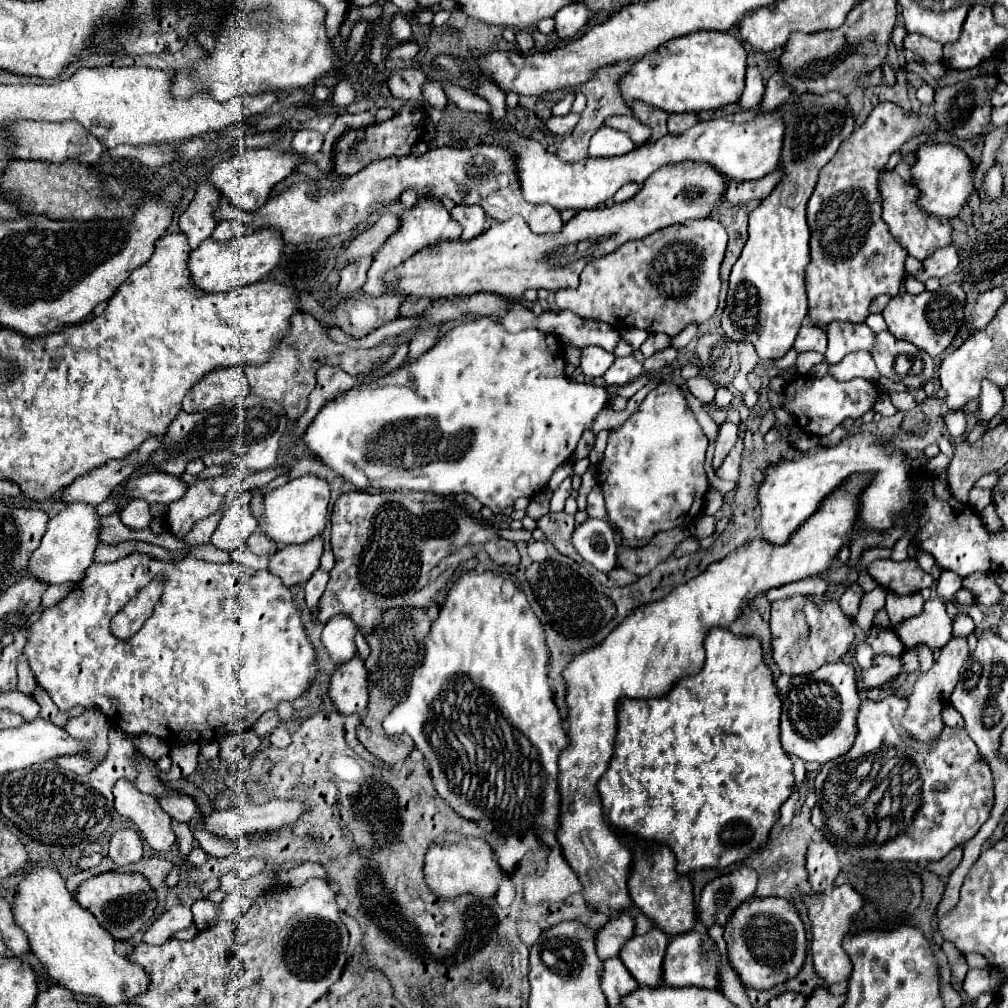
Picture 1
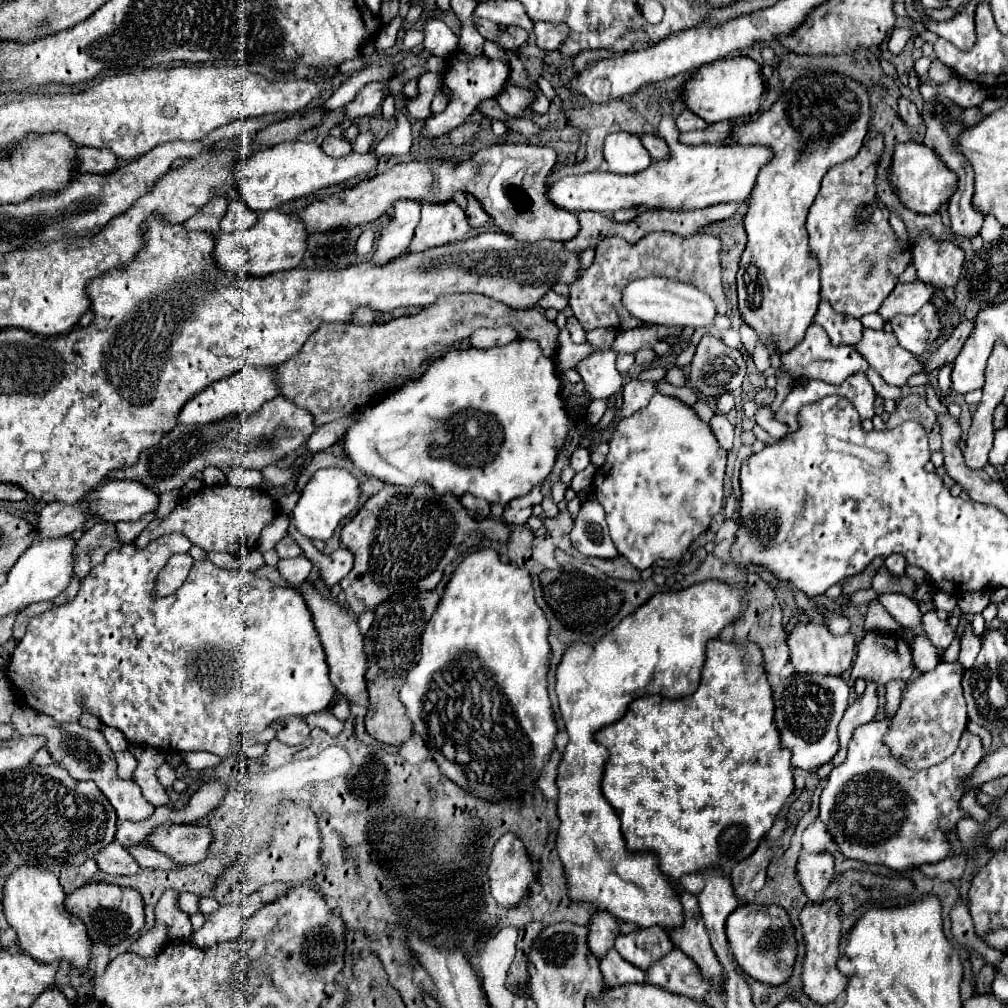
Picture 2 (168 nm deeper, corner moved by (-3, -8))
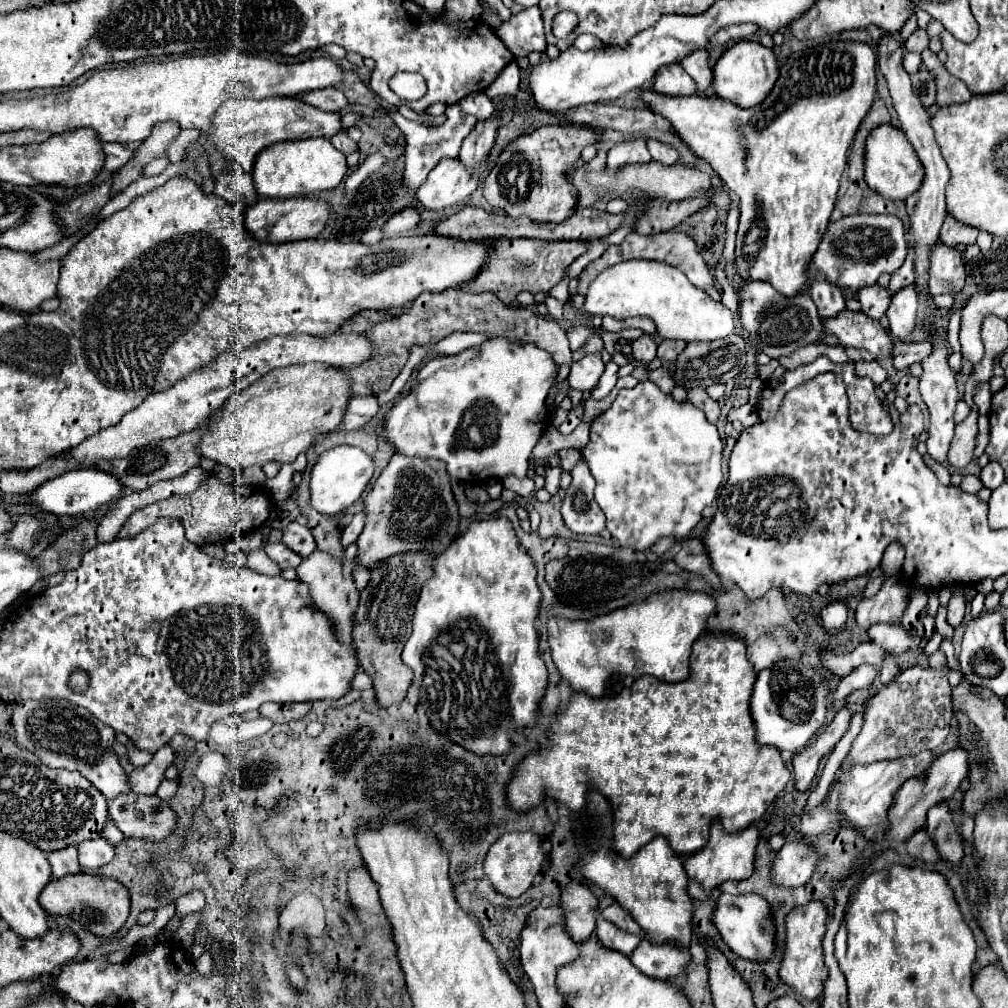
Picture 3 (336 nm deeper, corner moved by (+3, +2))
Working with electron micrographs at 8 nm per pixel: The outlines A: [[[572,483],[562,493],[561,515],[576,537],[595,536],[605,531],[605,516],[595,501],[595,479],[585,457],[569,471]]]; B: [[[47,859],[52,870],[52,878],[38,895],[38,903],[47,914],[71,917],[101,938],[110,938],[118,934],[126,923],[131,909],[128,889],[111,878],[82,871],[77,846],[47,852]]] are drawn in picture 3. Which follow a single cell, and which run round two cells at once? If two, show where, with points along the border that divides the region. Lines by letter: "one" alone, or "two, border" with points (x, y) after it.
A: one
B: two, border (81, 872), (66, 874), (52, 878)

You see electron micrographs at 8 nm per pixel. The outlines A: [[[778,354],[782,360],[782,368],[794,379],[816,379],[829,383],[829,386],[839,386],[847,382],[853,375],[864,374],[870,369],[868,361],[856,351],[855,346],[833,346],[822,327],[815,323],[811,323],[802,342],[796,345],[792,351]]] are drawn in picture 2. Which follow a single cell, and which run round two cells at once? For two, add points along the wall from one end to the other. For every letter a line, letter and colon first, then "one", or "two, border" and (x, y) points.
A: one

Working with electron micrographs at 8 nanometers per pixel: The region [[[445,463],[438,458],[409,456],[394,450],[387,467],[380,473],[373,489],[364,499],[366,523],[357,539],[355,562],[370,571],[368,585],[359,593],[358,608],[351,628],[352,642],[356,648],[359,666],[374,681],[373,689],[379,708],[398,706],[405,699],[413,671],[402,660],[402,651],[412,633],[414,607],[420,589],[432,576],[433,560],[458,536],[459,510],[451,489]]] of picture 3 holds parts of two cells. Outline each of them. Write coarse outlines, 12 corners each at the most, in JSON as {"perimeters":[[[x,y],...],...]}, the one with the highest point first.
{"perimeters":[[[394,450],[355,562],[438,556],[458,536],[445,463]],[[426,550],[368,568],[351,637],[379,708],[398,706],[413,682],[402,651]]]}

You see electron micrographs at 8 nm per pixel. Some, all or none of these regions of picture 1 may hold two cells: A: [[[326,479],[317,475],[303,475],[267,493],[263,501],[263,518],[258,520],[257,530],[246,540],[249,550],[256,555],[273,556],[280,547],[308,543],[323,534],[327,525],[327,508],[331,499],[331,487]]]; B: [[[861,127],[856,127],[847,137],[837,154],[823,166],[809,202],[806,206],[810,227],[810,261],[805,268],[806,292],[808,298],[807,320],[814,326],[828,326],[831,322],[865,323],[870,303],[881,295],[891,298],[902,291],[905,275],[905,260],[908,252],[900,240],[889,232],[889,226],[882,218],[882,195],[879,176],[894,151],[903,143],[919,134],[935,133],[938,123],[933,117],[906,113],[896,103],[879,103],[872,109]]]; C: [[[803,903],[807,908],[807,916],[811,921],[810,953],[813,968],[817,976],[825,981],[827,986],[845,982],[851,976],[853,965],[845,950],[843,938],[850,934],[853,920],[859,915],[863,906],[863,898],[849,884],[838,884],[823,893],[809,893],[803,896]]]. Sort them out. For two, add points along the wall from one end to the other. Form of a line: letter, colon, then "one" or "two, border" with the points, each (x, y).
A: two, border (257, 531), (261, 531), (280, 546)
B: one
C: one

